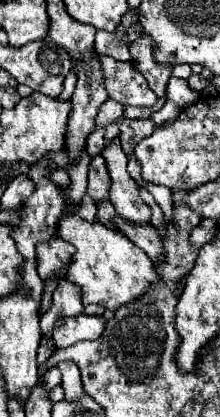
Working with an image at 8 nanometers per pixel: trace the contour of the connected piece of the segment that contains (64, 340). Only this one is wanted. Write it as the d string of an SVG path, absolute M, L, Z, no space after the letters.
M88 314L60 318L60 322L56 322L54 342L58 348L68 348L82 340L96 340L102 334L104 324L106 320L102 316L98 318L98 316L88 316Z

